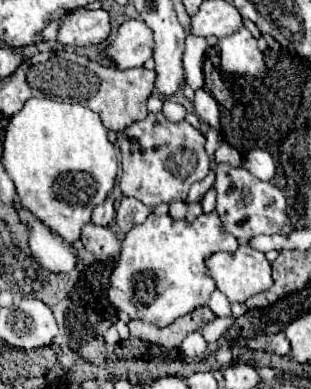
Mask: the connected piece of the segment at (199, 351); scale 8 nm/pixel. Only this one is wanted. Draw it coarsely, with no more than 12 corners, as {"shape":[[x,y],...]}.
{"shape":[[200,332],[184,338],[179,350],[183,357],[195,359],[208,348]]}

